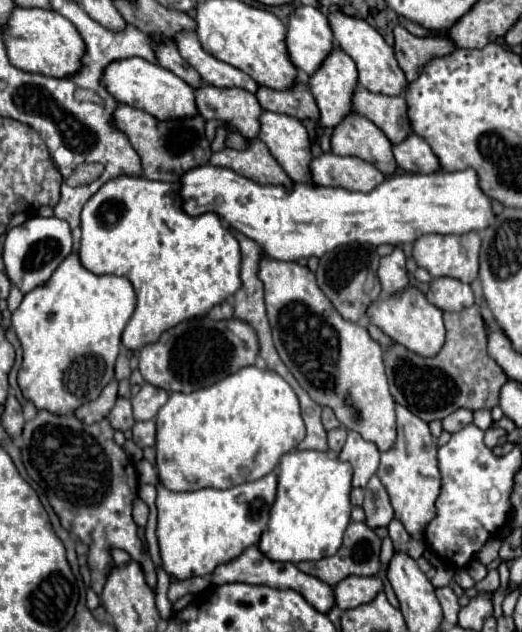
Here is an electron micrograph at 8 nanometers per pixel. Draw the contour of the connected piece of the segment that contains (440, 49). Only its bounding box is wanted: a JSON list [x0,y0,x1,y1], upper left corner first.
[393,25,455,81]

